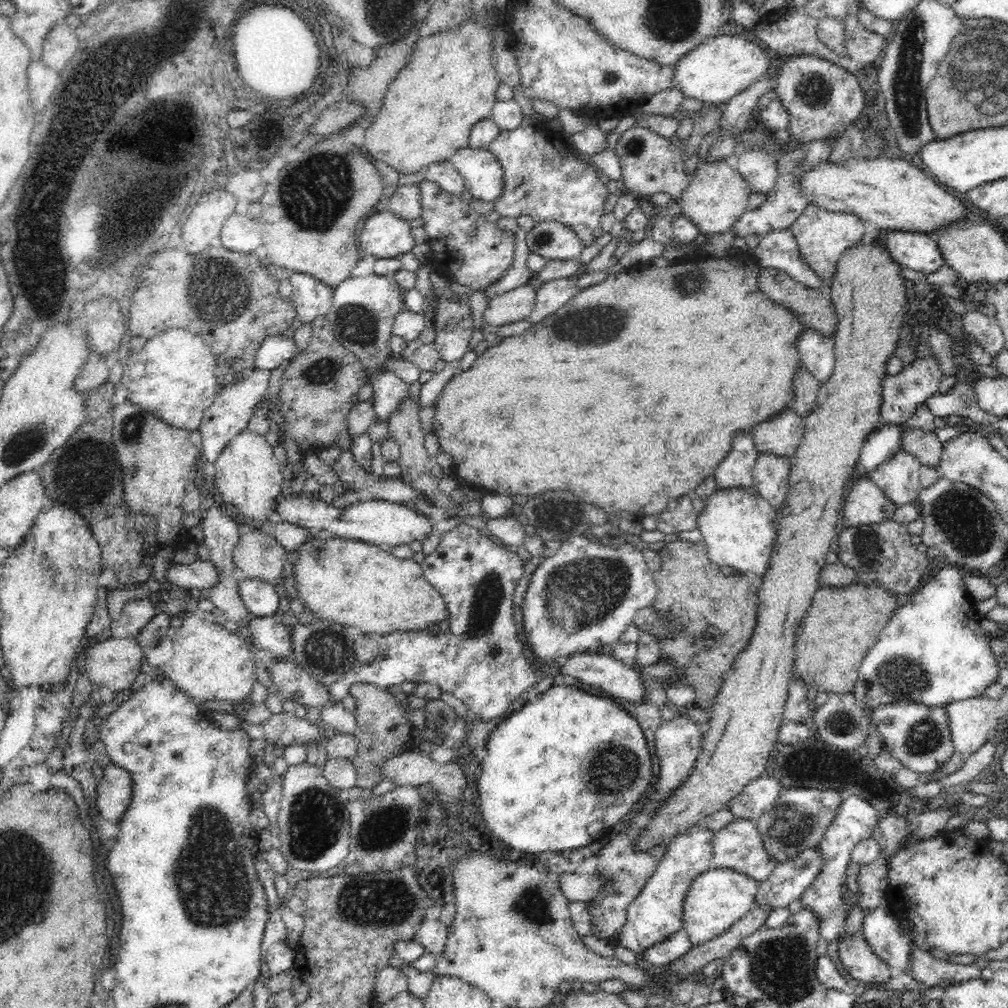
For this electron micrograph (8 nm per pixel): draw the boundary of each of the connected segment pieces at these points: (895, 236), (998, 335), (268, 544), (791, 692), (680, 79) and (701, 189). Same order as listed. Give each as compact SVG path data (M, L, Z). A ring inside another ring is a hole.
M906 231L882 232L877 235L877 242L887 248L890 258L897 262L902 268L910 268L923 272L925 275L936 272L945 263L944 257L938 248L938 243L934 238L926 233L913 233Z
M973 308L963 313L961 318L965 330L992 358L1005 348L1003 330L995 317Z
M240 526L233 564L239 578L260 579L275 586L282 576L287 554L272 536Z
M791 677L782 716L784 722L808 723L812 712L813 704L808 699L808 685L800 677Z
M732 34L719 35L714 37L712 42L706 45L699 45L688 52L674 65L675 76L673 79L673 90L678 90L684 97L696 98L705 105L718 105L727 103L731 98L740 94L742 90L749 88L754 82L761 80L770 68L770 54L758 44L746 40L744 36Z
M726 160L714 162L714 164L699 164L700 168L696 169L690 184L684 189L681 198L681 214L690 219L702 234L715 235L722 234L731 230L733 224L746 212L748 199L750 198L751 188L748 181L736 171Z

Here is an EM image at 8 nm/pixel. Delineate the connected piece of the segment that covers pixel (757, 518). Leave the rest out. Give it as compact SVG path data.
M753 485L750 488L716 489L709 498L705 499L704 503L704 510L700 516L697 516L697 529L702 533L702 541L712 562L720 567L732 567L740 575L751 572L762 577L766 574L766 570L770 566L772 552L774 552L777 510L759 495Z

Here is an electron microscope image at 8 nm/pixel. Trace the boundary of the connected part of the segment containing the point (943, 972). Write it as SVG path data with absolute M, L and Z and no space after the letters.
M912 944L910 949L910 974L918 983L923 983L927 988L950 988L968 980L980 980L982 967L972 964L951 964L930 955L929 948L918 948Z

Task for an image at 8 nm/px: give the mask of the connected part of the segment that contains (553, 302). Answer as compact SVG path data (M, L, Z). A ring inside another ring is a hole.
M575 275L545 282L538 288L534 311L528 318L532 324L540 322L564 306L579 290L576 288Z

